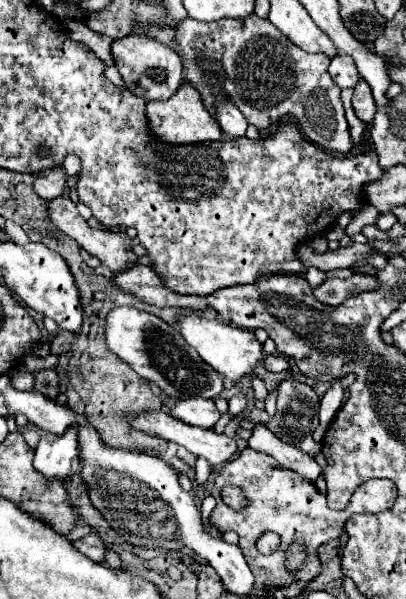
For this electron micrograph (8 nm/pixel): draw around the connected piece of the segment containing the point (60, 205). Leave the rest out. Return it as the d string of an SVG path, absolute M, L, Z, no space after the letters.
M58 197L54 201L48 203L48 211L50 211L50 221L56 223L56 227L60 231L64 231L66 235L70 235L82 249L86 249L90 255L98 257L102 265L106 265L112 273L122 273L130 267L134 267L138 263L138 257L132 251L132 239L126 235L126 231L114 231L114 229L92 229L78 213L76 205L66 199L66 197Z

